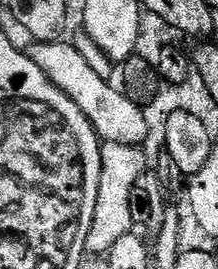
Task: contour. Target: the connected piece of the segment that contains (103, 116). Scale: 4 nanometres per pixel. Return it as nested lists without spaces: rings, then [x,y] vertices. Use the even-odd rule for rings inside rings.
[[[49,43],[39,54],[39,62],[52,81],[81,107],[94,125],[100,140],[138,146],[148,142],[148,121],[145,119],[144,108],[126,92],[123,94],[113,87],[75,46],[69,43]]]

